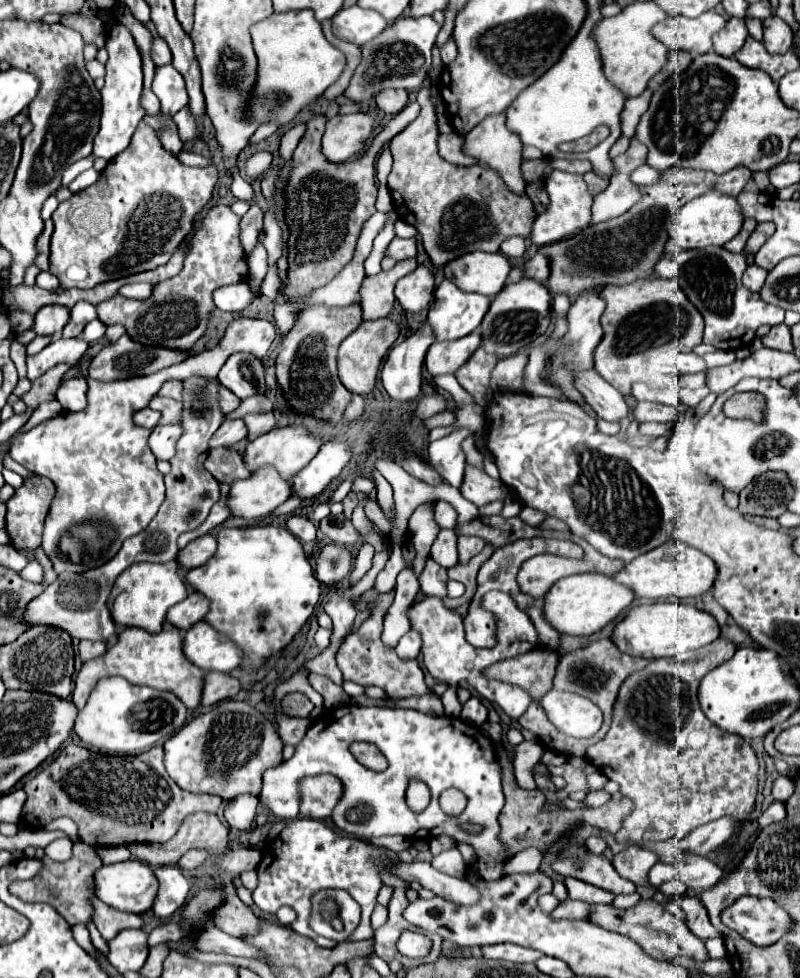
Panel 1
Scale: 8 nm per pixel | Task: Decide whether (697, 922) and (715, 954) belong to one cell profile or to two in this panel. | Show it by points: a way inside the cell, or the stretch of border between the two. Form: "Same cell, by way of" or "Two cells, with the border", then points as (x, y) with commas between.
Two cells, with the border (704, 941), (710, 940), (711, 938), (722, 937)

